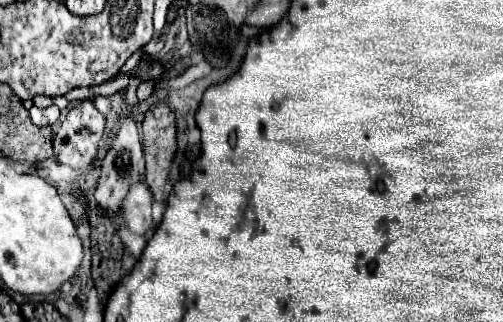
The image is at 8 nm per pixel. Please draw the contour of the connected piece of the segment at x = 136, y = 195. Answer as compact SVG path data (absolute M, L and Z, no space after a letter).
M139 182L131 188L123 202L123 218L125 226L139 236L149 236L155 230L153 216L151 216L153 194L149 192L145 182Z

